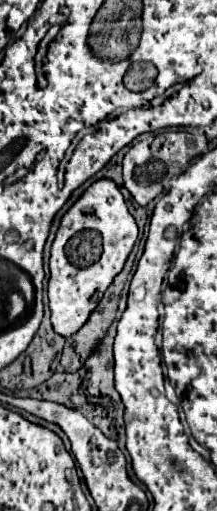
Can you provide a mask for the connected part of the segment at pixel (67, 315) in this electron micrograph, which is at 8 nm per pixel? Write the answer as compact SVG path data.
M112 179L94 181L82 197L62 217L56 239L52 243L48 299L52 327L56 333L70 337L76 333L96 309L106 287L122 271L138 237L138 227L130 215L120 187Z

